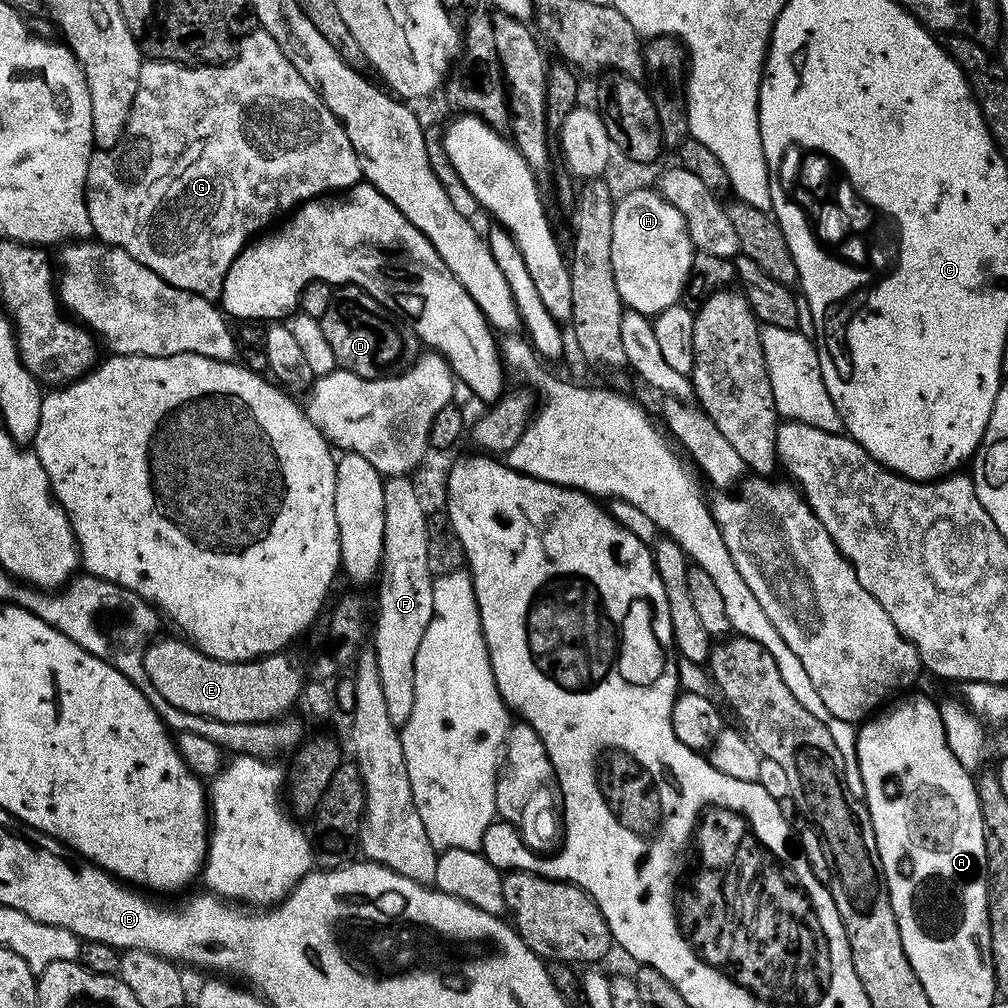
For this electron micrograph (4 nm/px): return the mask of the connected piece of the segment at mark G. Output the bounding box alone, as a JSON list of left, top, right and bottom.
[86,30,361,302]

